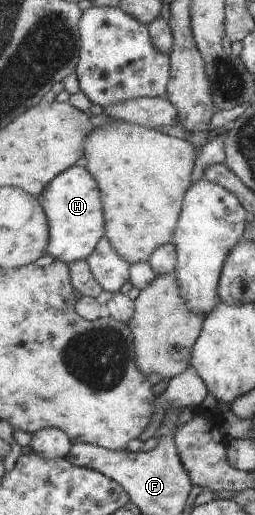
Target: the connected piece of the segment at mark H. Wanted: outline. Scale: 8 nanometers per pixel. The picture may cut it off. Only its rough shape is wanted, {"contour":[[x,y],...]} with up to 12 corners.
{"contour":[[78,164],[38,198],[48,254],[87,260],[107,235],[99,181]]}

